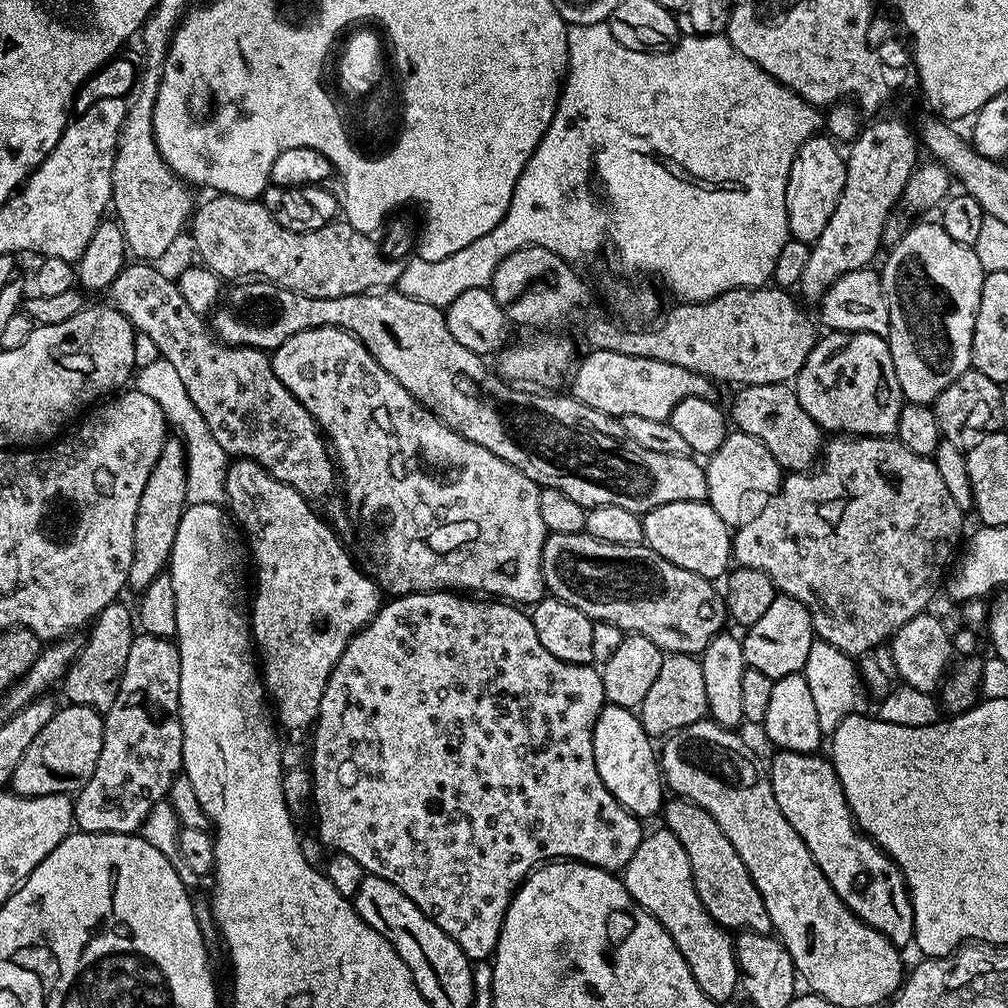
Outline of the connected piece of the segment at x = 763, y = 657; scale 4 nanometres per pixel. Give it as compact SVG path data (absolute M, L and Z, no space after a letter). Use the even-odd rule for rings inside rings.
M777 594L774 602L770 602L766 614L762 614L762 618L758 618L758 622L754 622L743 633L742 643L745 665L762 670L762 674L769 676L772 681L795 672L803 673L806 658L810 658L810 646L814 643L808 608L794 598Z

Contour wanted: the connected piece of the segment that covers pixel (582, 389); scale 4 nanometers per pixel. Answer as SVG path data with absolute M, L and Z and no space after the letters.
M598 348L589 353L585 360L583 357L575 365L570 377L570 394L578 402L590 406L601 417L619 418L638 414L641 418L668 420L674 406L678 406L682 398L713 399L713 381L694 370L686 370L670 362L657 362L655 358L634 358L614 350Z

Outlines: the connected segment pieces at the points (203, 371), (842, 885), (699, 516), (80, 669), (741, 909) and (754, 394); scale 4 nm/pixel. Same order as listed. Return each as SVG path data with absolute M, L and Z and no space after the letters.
M152 262L125 263L118 278L114 278L106 290L107 295L112 295L111 303L131 322L137 333L149 335L162 359L178 370L191 401L205 418L206 425L210 426L215 441L229 457L258 462L271 476L278 478L278 482L294 486L294 490L301 492L310 502L326 497L338 482L335 459L326 447L326 437L316 419L309 414L306 406L302 406L302 402L298 402L298 398L294 398L294 394L290 394L290 390L286 390L286 386L282 386L278 374L274 374L269 353L217 340L205 317L190 310L175 279L159 272L156 267Z
M786 752L775 753L772 769L767 769L766 775L772 781L774 802L778 802L778 810L794 826L798 838L806 842L806 850L818 862L818 870L826 874L826 882L842 898L842 902L860 919L868 924L897 946L911 945L916 935L916 922L912 909L912 898L908 895L908 883L900 872L900 867L888 857L883 848L879 848L869 836L864 835L856 827L850 806L846 802L846 794L842 790L842 782L838 782L838 774L834 770L831 759L827 755L820 756L816 752Z
M670 502L643 513L642 519L644 543L662 554L666 562L674 562L674 566L682 566L682 570L690 570L690 574L698 574L713 582L719 581L719 576L721 579L729 571L734 560L733 533L729 524L722 522L707 502Z
M121 602L107 604L87 629L88 641L77 651L76 659L64 673L62 689L69 704L90 706L95 712L107 714L118 698L120 679L126 670L126 658L130 658L130 646L134 635L134 612Z
M683 798L665 799L663 816L663 827L669 828L674 838L682 842L682 850L686 850L686 858L690 858L698 898L713 922L725 930L736 928L740 932L771 933L772 919L768 917L762 894L752 881L752 875L746 870L742 858L738 858L738 850L730 846L730 838L718 830L718 822L714 822L714 818L710 818L702 806Z
M745 384L737 392L740 393L732 400L732 412L730 408L731 423L761 440L785 473L807 473L821 455L822 430L802 410L795 391L788 384Z

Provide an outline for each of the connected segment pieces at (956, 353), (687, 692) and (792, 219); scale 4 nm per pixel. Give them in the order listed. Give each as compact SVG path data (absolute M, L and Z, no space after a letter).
M939 223L916 224L907 232L908 229L889 247L893 248L884 260L884 268L879 269L886 302L890 306L890 330L886 339L894 358L901 397L913 404L931 405L954 378L972 368L974 322L986 273L982 262L978 262L975 247L954 242Z
M681 652L665 655L658 678L650 686L646 698L642 698L638 715L644 731L653 738L667 738L673 732L705 719L708 716L708 703L699 659Z
M824 134L811 136L798 150L790 166L786 186L786 227L791 239L801 240L803 244L813 245L826 230L834 206L846 186L846 160L839 152L837 141Z

